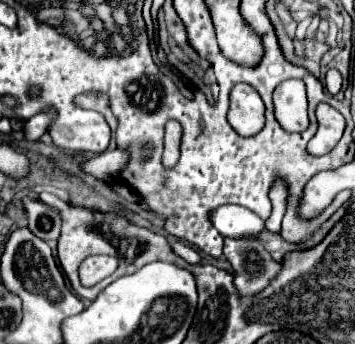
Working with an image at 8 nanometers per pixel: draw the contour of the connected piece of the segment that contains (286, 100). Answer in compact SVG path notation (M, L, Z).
M297 78L285 80L273 92L274 114L287 130L307 128L307 96L305 84Z

